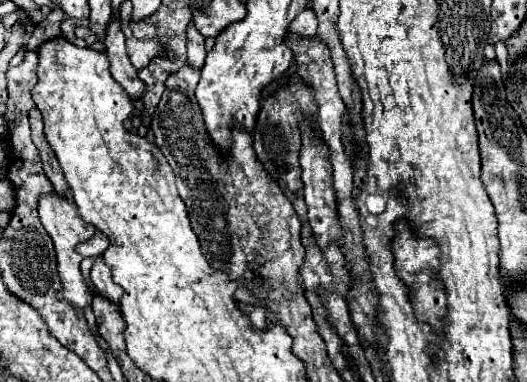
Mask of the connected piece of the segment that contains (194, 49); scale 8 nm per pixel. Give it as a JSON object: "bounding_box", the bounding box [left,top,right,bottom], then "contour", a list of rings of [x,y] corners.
{"bounding_box":[187,23,205,67],"contour":[[[193,23],[187,25],[187,63],[191,67],[201,67],[203,61],[205,61],[205,37],[195,31]]]}

